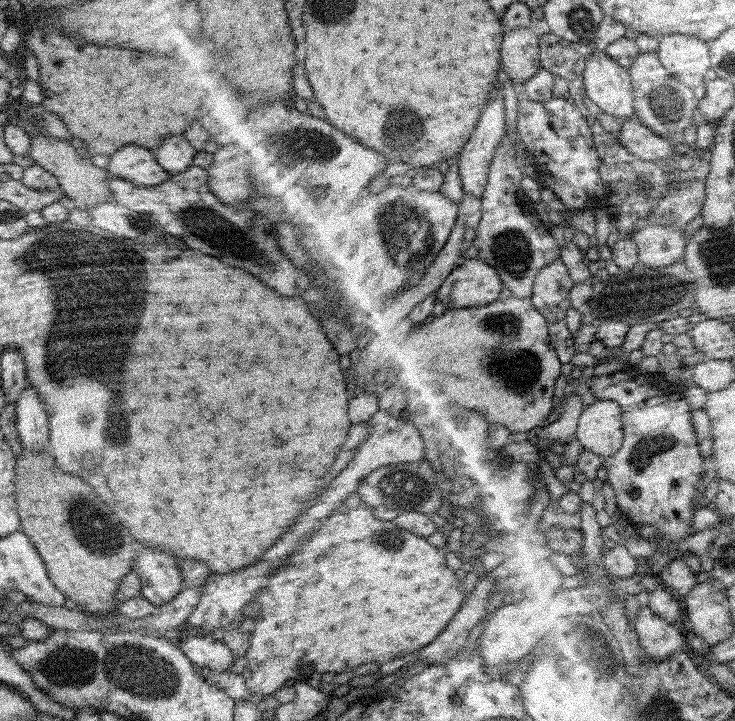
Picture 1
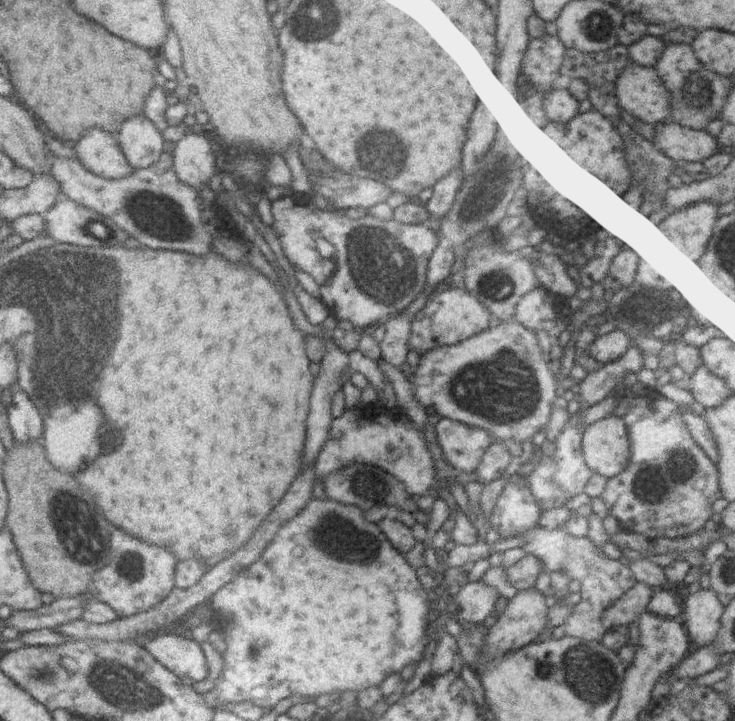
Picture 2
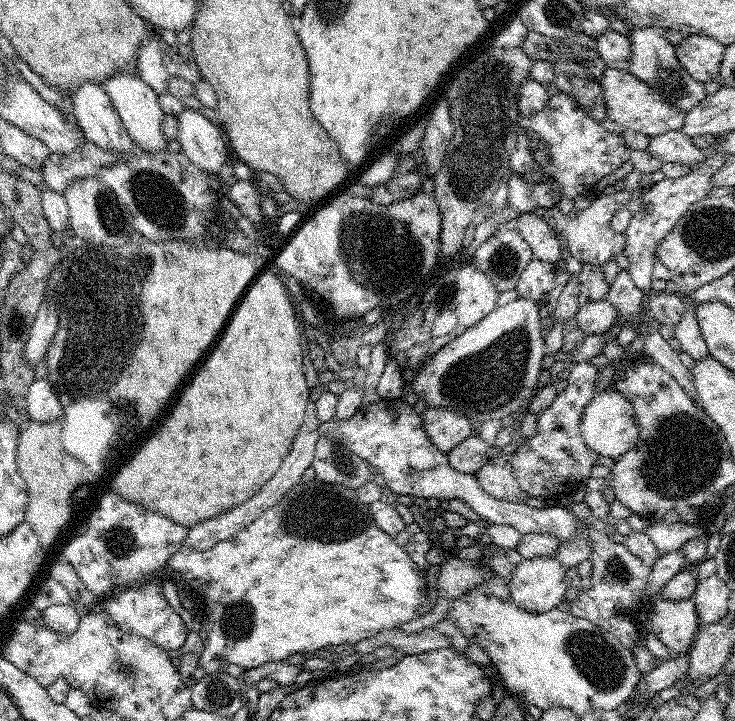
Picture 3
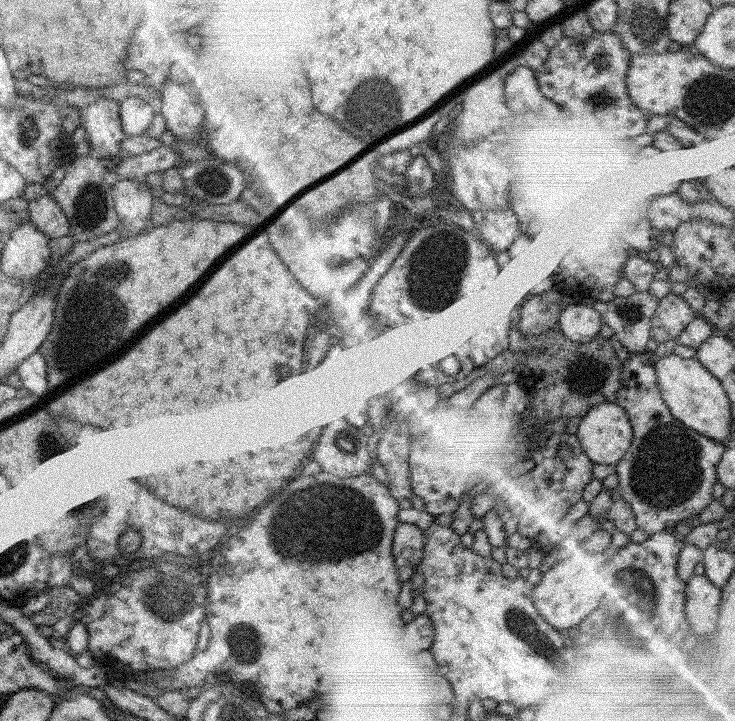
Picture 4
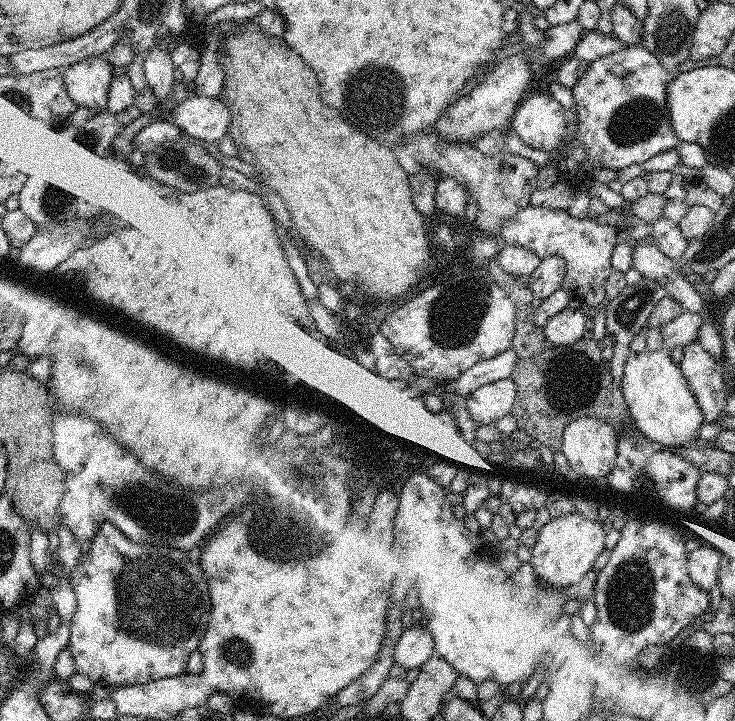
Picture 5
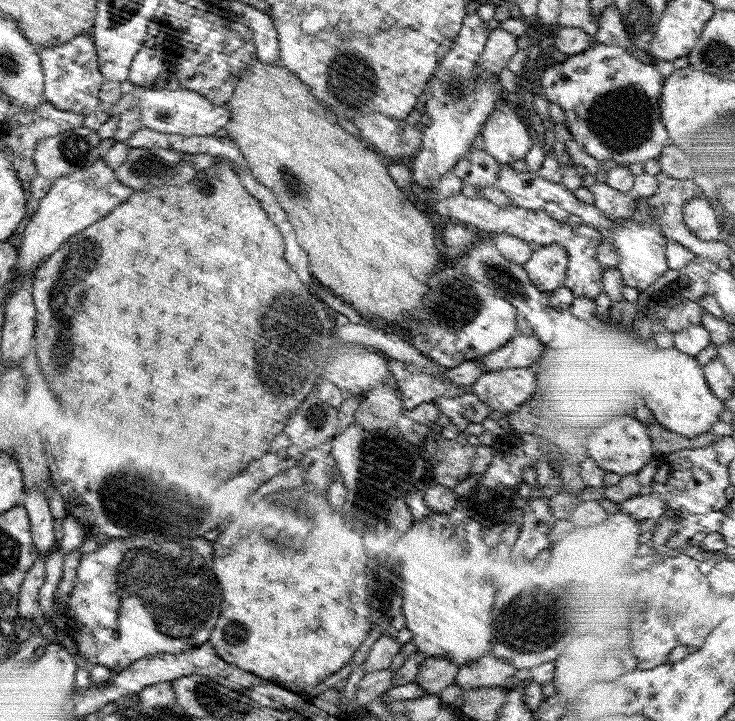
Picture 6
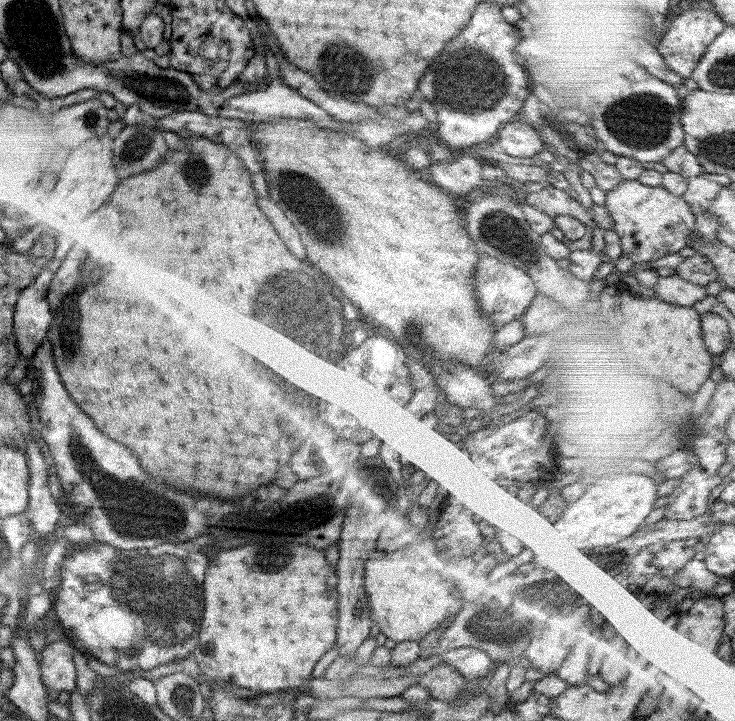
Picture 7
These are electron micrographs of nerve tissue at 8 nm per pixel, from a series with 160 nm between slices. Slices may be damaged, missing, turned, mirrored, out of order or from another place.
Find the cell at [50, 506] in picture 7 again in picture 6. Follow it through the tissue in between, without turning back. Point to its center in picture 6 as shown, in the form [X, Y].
[43, 521]

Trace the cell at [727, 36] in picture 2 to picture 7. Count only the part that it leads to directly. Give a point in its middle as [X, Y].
[688, 36]

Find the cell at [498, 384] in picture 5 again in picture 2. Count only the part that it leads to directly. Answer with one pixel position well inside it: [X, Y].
[463, 445]

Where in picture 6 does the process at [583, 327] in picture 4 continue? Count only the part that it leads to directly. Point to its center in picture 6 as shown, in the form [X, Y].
[558, 329]

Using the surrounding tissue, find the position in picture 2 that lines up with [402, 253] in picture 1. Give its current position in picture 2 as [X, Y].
[380, 284]

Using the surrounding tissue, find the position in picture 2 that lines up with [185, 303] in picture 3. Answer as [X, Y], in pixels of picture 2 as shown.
[160, 294]

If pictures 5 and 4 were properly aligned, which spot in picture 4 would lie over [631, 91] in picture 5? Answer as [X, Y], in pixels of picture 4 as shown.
[603, 68]

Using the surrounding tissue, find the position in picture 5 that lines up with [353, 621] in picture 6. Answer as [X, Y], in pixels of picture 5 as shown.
[358, 629]

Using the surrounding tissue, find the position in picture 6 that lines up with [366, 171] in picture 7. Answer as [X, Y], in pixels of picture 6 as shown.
[363, 182]

